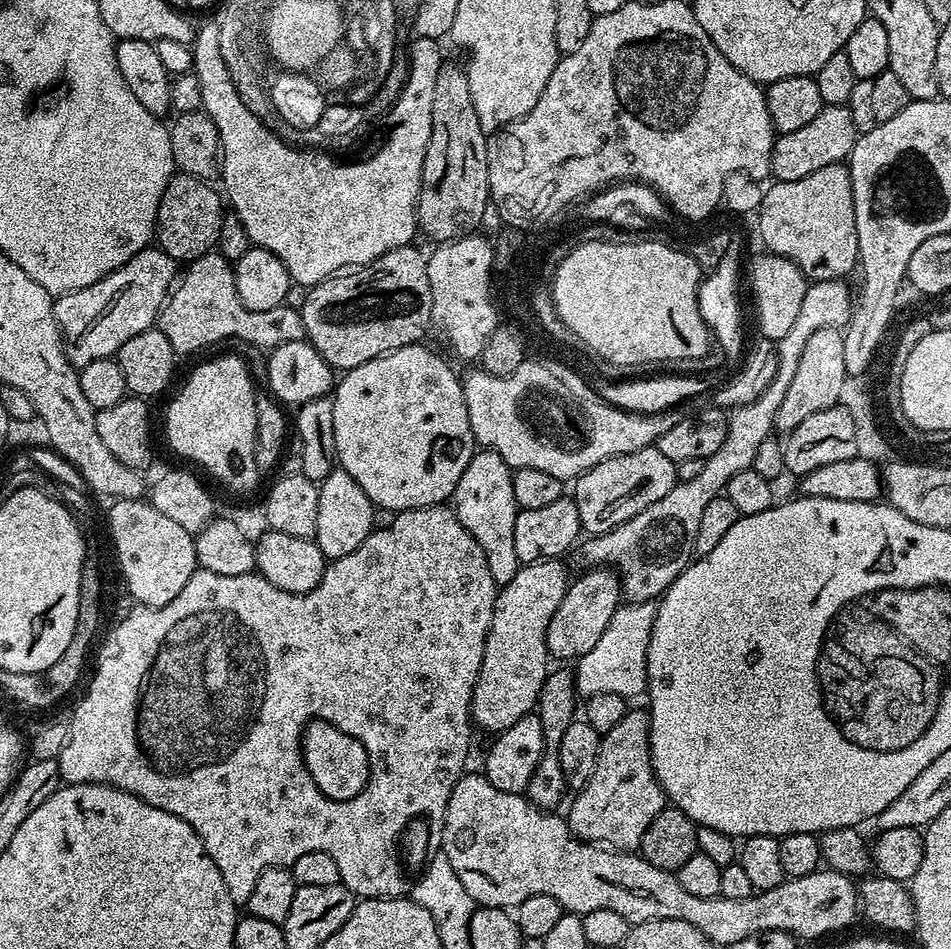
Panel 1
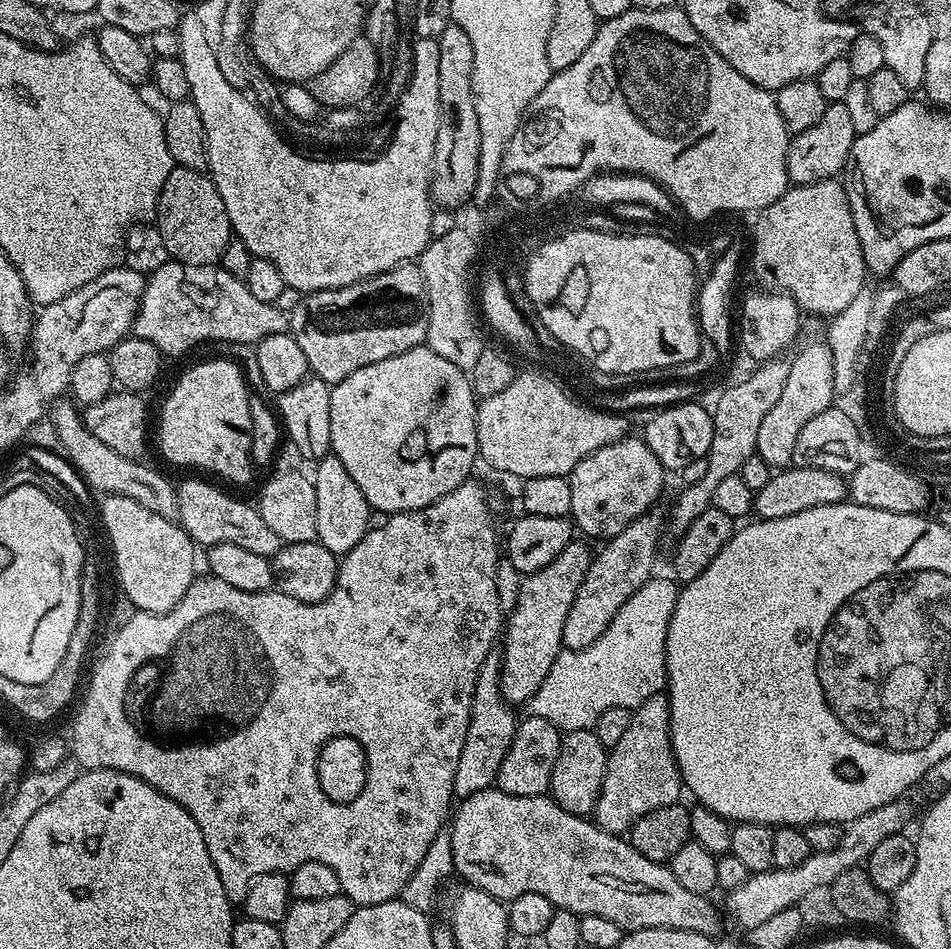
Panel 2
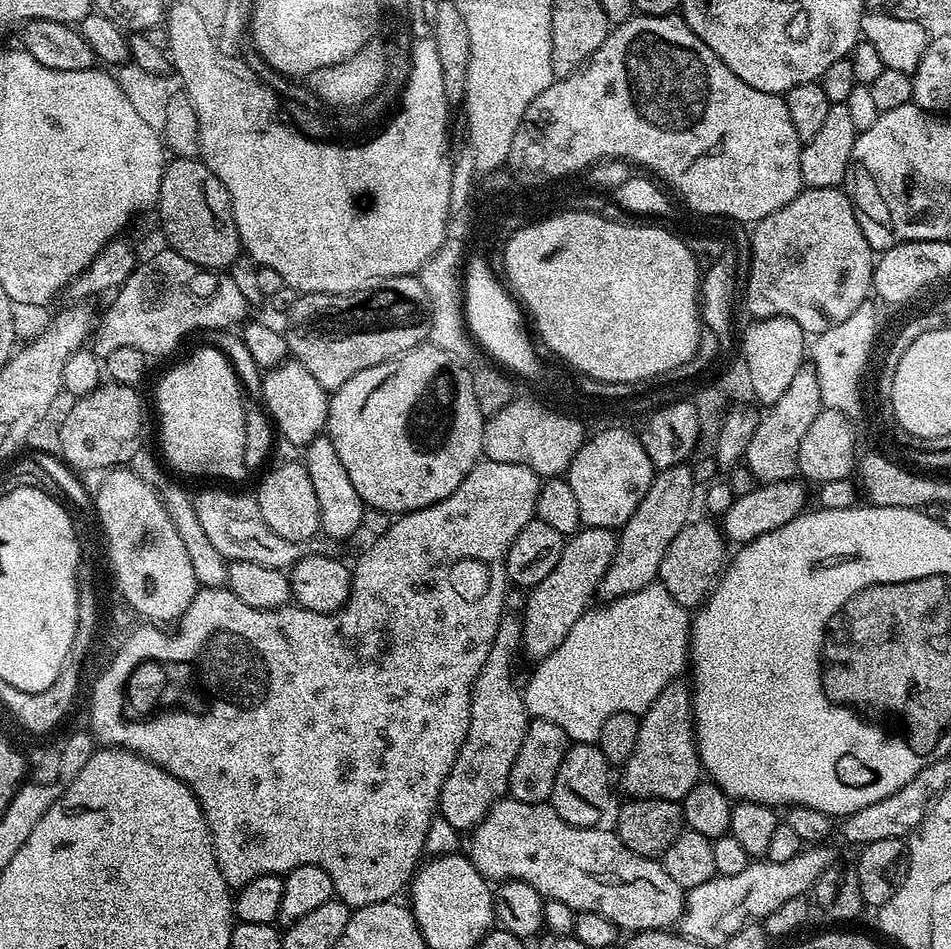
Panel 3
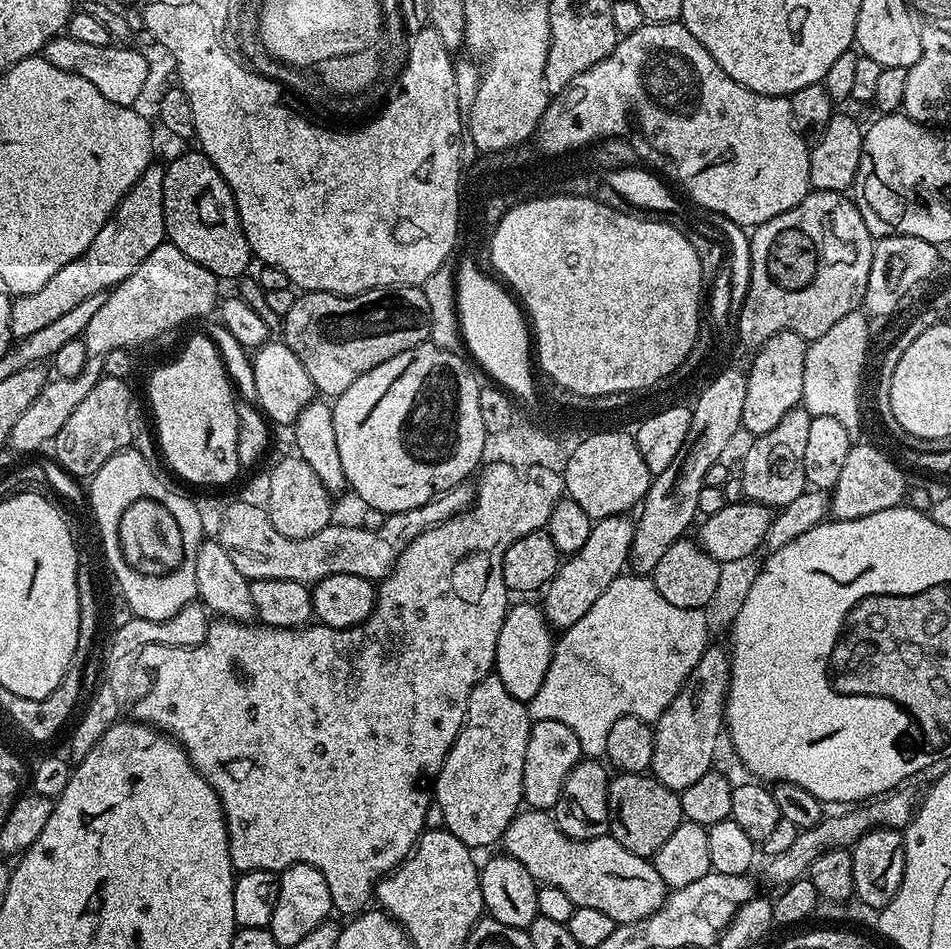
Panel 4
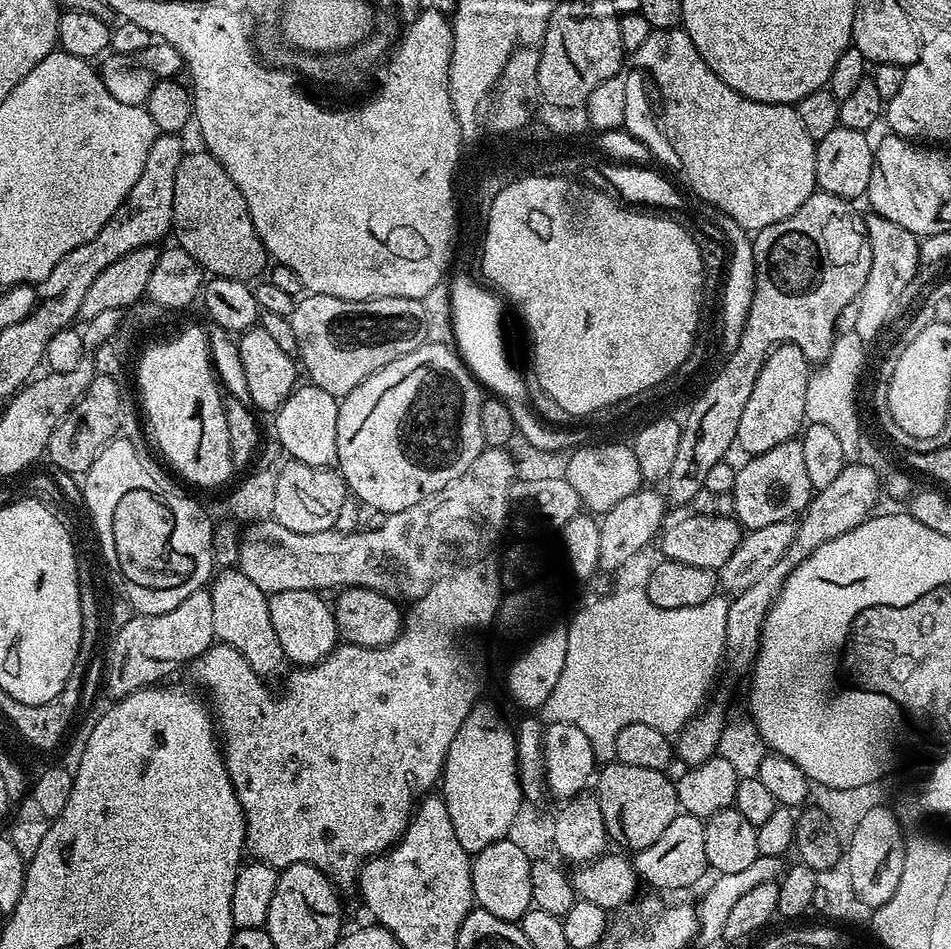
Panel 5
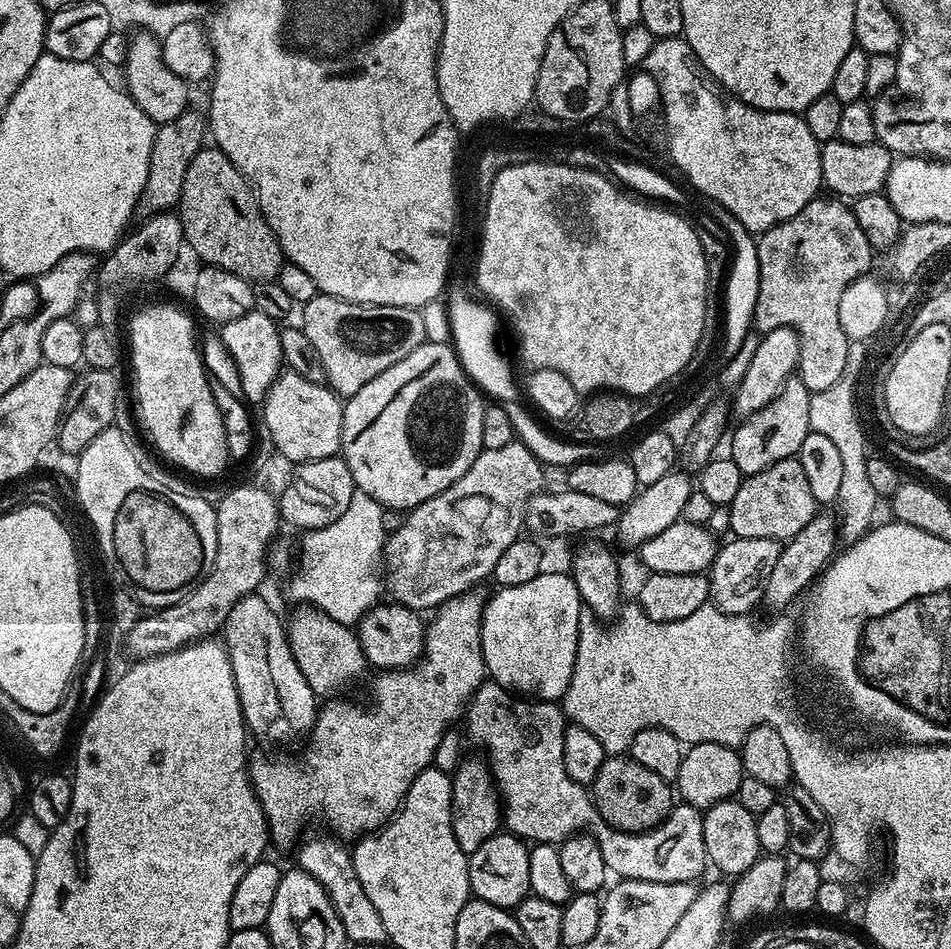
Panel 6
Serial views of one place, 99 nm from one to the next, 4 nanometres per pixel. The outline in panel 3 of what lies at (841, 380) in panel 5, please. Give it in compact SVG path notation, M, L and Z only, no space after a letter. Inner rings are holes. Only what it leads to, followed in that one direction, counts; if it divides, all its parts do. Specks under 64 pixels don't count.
M864 303L854 312L850 320L836 323L830 330L819 333L815 337L813 350L812 347L810 350L810 360L818 374L824 407L838 410L843 415L847 412L856 412L856 380L864 362L864 356L874 350L873 342L876 342L876 337L873 325L878 310L871 304Z

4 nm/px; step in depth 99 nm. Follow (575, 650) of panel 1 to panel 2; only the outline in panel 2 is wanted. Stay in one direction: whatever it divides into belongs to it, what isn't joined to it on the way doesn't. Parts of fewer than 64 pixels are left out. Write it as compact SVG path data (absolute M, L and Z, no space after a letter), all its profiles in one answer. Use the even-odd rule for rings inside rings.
M649 510L638 517L622 534L613 536L603 545L601 552L595 553L592 564L586 570L586 578L578 586L578 594L574 598L574 606L570 606L570 614L566 614L566 622L562 625L562 645L567 651L586 650L602 638L606 626L622 610L626 598L630 598L647 580L652 579L656 564L656 547L660 544L660 531L666 528L666 520Z

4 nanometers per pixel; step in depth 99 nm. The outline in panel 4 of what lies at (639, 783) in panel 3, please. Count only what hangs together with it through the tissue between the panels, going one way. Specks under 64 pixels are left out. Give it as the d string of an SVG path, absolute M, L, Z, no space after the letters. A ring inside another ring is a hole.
M716 642L709 643L704 649L702 658L698 658L698 666L688 675L684 687L666 706L664 713L655 720L654 758L651 775L655 776L662 786L682 793L686 786L698 782L702 774L713 771L712 759L716 756L716 743L720 740L720 732L725 731L724 700L728 696L728 674L730 671L730 652Z

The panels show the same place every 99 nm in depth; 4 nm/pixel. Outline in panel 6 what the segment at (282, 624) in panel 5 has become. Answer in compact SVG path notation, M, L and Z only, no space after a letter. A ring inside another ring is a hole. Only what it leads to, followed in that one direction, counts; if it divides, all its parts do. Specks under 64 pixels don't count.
M311 606L297 607L297 612L292 617L287 617L286 631L288 641L290 642L290 650L294 654L294 662L298 662L298 670L302 670L302 675L306 678L306 682L310 682L310 690L314 690L317 698L332 698L347 686L351 680L356 680L363 674L366 669L366 661L364 659L364 651L360 645L359 635L349 625L342 622L334 622L334 618L330 618L330 614L326 614L320 608Z

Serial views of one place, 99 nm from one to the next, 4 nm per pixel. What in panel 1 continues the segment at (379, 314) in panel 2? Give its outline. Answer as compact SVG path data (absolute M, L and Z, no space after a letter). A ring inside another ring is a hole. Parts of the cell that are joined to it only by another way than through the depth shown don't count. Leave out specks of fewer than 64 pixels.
M416 246L395 248L369 264L355 270L345 270L328 277L321 284L311 285L306 306L300 308L308 343L316 347L318 354L322 354L322 358L334 370L357 368L374 358L387 356L402 346L421 343L425 339L424 331L433 323L427 262L428 256L420 253Z

